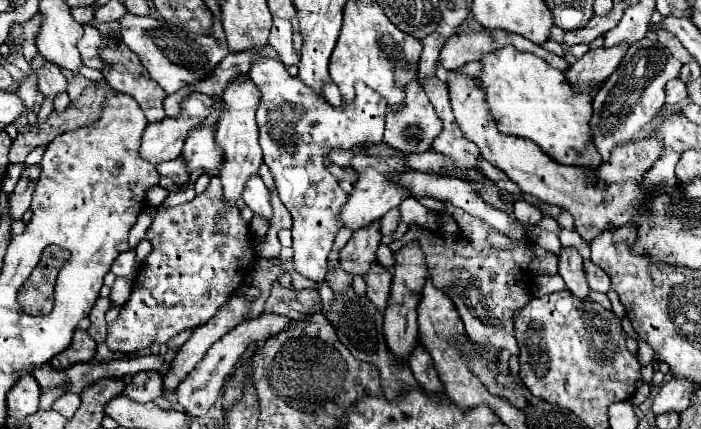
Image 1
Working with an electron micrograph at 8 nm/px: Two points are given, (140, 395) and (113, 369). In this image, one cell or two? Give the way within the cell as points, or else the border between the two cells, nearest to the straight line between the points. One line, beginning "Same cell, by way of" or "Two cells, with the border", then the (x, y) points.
Two cells, with the border (130, 379), (140, 371), (157, 371), (163, 374)

